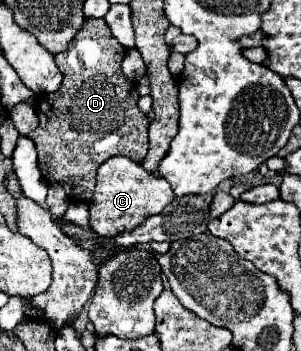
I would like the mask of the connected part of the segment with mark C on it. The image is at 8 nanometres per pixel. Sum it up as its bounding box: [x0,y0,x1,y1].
[90,157,174,235]

